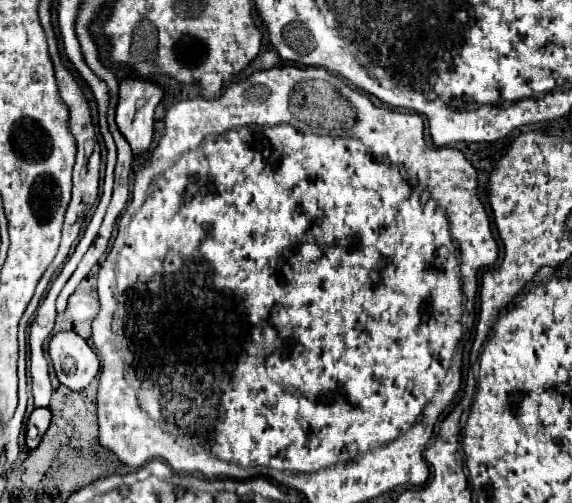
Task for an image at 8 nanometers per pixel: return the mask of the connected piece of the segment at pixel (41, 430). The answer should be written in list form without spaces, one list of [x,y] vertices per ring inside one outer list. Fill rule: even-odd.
[[[34,409],[30,419],[28,419],[28,427],[38,427],[38,439],[46,433],[50,423],[50,411],[48,409]]]

